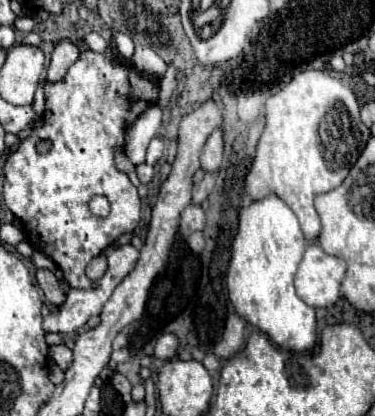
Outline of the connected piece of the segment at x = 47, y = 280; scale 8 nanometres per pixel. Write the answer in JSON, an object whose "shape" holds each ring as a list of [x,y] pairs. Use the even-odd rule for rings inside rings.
{"shape":[[[38,271],[36,279],[38,279],[38,285],[42,287],[46,299],[54,307],[60,307],[66,301],[66,291],[60,287],[60,281],[56,279],[56,275],[52,271]]]}

